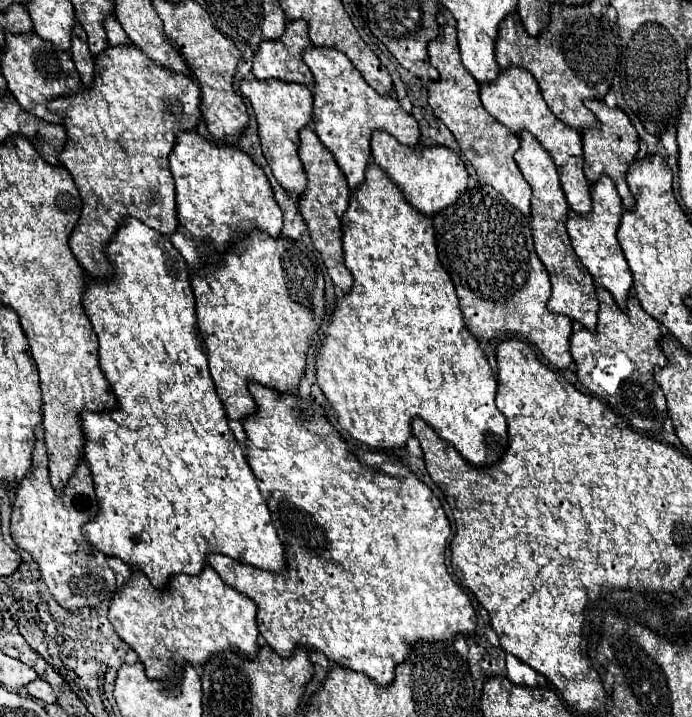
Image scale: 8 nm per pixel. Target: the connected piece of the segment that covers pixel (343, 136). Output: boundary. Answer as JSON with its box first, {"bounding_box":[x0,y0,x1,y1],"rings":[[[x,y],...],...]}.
{"bounding_box":[302,45,420,189],"rings":[[[310,45],[304,49],[302,59],[314,75],[312,127],[324,147],[334,155],[338,167],[344,171],[350,189],[358,187],[364,181],[364,169],[370,161],[370,135],[374,131],[386,131],[408,147],[414,147],[418,143],[420,129],[416,119],[400,107],[396,97],[376,93],[344,53],[334,51],[332,47]]]}

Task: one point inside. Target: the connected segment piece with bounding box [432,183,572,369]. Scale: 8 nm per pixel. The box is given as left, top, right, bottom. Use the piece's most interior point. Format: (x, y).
(485, 244)

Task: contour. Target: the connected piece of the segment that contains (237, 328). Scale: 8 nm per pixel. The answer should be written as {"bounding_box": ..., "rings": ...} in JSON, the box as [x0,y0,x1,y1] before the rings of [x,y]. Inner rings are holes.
{"bounding_box":[192,229,324,421],"rings":[[[254,229],[242,241],[232,245],[218,267],[192,273],[192,291],[196,297],[198,329],[206,343],[210,373],[216,383],[216,393],[224,403],[226,415],[240,421],[254,413],[254,399],[248,393],[248,381],[264,383],[276,391],[296,391],[300,373],[306,367],[306,349],[314,343],[324,321],[324,275],[318,253],[300,239],[270,237]]]}

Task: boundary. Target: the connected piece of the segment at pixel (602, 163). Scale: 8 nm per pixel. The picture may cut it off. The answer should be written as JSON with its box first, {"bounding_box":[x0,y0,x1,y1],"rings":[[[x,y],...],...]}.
{"bounding_box":[582,99,638,209],"rings":[[[584,99],[582,101],[594,115],[596,119],[600,121],[600,127],[592,127],[592,129],[584,129],[582,131],[582,143],[584,143],[584,175],[588,179],[588,183],[594,183],[600,175],[608,175],[620,197],[622,197],[622,203],[626,209],[632,209],[634,207],[634,197],[626,185],[626,171],[628,171],[628,165],[636,159],[638,155],[638,133],[634,129],[634,125],[630,123],[630,117],[620,109],[620,107],[608,107],[604,101],[600,99]]]}

